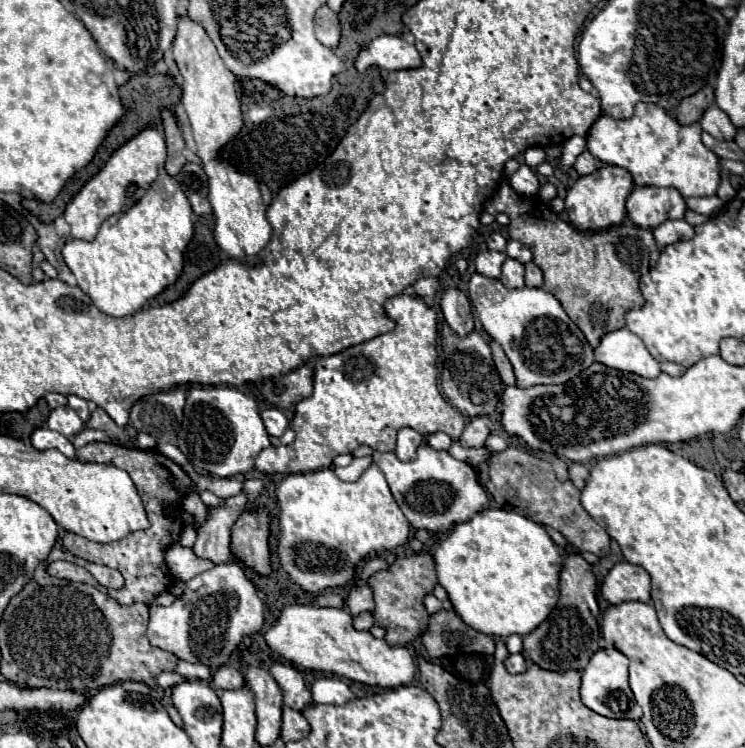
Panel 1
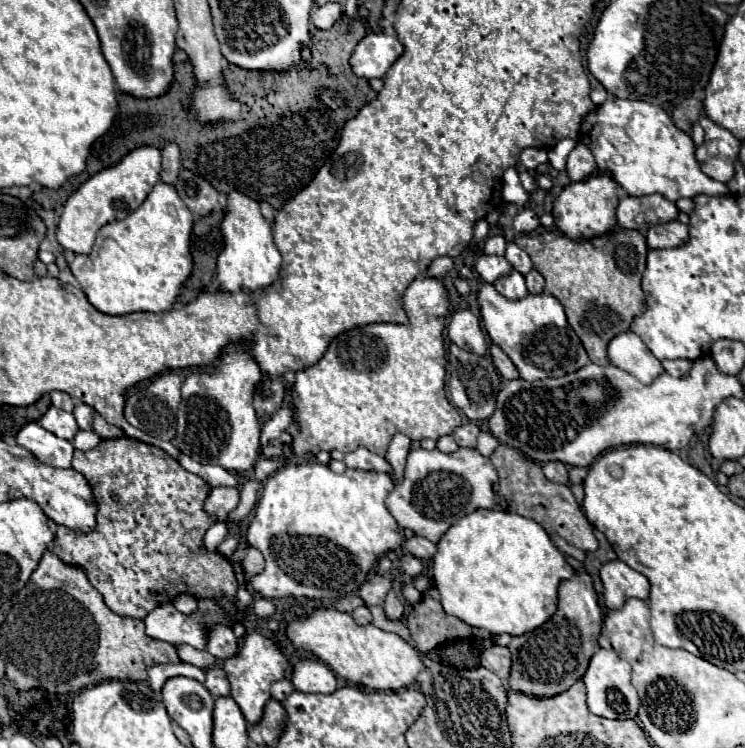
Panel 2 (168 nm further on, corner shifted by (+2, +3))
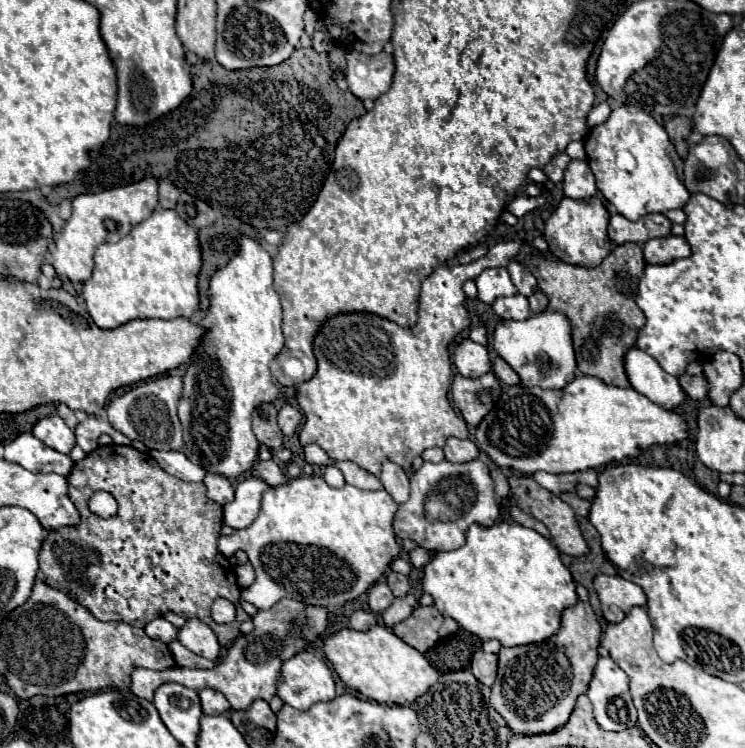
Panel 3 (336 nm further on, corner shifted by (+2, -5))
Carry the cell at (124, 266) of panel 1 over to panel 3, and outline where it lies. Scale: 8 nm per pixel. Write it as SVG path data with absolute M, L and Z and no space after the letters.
M156 208L152 216L140 222L128 236L120 242L104 242L96 248L94 254L94 272L88 280L82 282L82 296L88 308L88 314L100 328L118 328L136 318L162 318L172 320L178 316L190 318L198 310L198 272L202 266L198 230L188 226L174 210Z

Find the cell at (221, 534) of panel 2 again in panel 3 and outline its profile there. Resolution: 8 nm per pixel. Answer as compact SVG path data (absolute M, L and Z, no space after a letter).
M300 476L286 480L282 486L270 488L262 496L262 510L252 526L236 530L232 536L220 536L218 550L224 556L232 556L236 550L246 550L248 560L254 564L256 580L242 590L242 600L250 602L258 610L268 610L282 598L292 598L312 606L338 606L356 600L364 594L400 554L392 530L392 518L398 504L386 490L360 490L352 484L332 488L322 476Z

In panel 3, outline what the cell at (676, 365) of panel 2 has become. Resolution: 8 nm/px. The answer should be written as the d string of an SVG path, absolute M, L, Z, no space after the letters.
M682 374L682 376L678 378L678 382L680 382L682 390L686 392L686 396L688 396L690 400L702 400L702 398L706 398L706 394L708 394L706 380L704 380L704 378L700 378L700 376Z

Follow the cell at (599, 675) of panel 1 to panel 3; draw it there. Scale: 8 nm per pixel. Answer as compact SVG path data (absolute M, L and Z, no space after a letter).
M612 658L598 660L586 694L594 706L594 718L600 728L622 732L636 724L628 676Z

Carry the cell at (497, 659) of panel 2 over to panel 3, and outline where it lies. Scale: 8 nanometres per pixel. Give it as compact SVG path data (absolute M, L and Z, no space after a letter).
M476 652L472 656L472 672L482 684L492 686L496 682L498 656L496 654L486 654L486 652Z

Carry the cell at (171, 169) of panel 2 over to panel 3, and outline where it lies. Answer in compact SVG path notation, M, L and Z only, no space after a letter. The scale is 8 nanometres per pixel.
M162 180L160 182L160 206L162 208L174 208L178 200L180 190L172 184L172 180Z

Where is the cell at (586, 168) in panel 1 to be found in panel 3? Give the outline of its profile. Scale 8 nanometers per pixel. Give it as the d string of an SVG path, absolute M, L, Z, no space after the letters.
M570 160L568 168L564 170L564 194L578 200L598 194L592 170L588 168L586 160Z

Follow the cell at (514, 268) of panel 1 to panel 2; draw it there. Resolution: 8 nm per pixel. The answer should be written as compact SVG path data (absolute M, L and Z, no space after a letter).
M512 270L508 276L502 276L500 280L496 280L494 288L508 300L520 300L520 298L528 296L524 276L520 276L516 270Z

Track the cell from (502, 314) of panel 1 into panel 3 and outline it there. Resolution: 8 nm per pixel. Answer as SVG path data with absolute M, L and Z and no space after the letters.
M544 310L526 320L500 320L494 328L494 350L516 370L524 386L560 390L574 380L576 356L572 348L570 322L562 312Z

